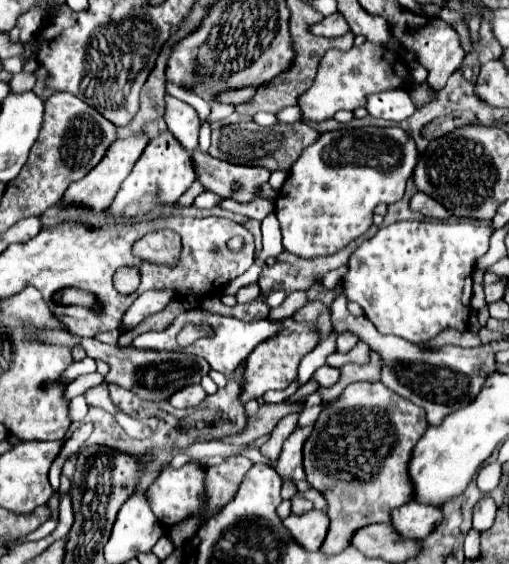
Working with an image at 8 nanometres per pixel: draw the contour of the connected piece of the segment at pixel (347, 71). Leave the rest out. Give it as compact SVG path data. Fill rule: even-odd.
M364 42L360 48L350 48L348 52L328 50L318 64L312 86L304 96L298 98L298 106L302 110L302 120L322 122L332 118L338 110L356 110L360 106L366 106L366 96L388 88L408 90L416 106L422 106L432 98L432 90L426 84L418 86L408 80L408 64L402 56L378 44Z

